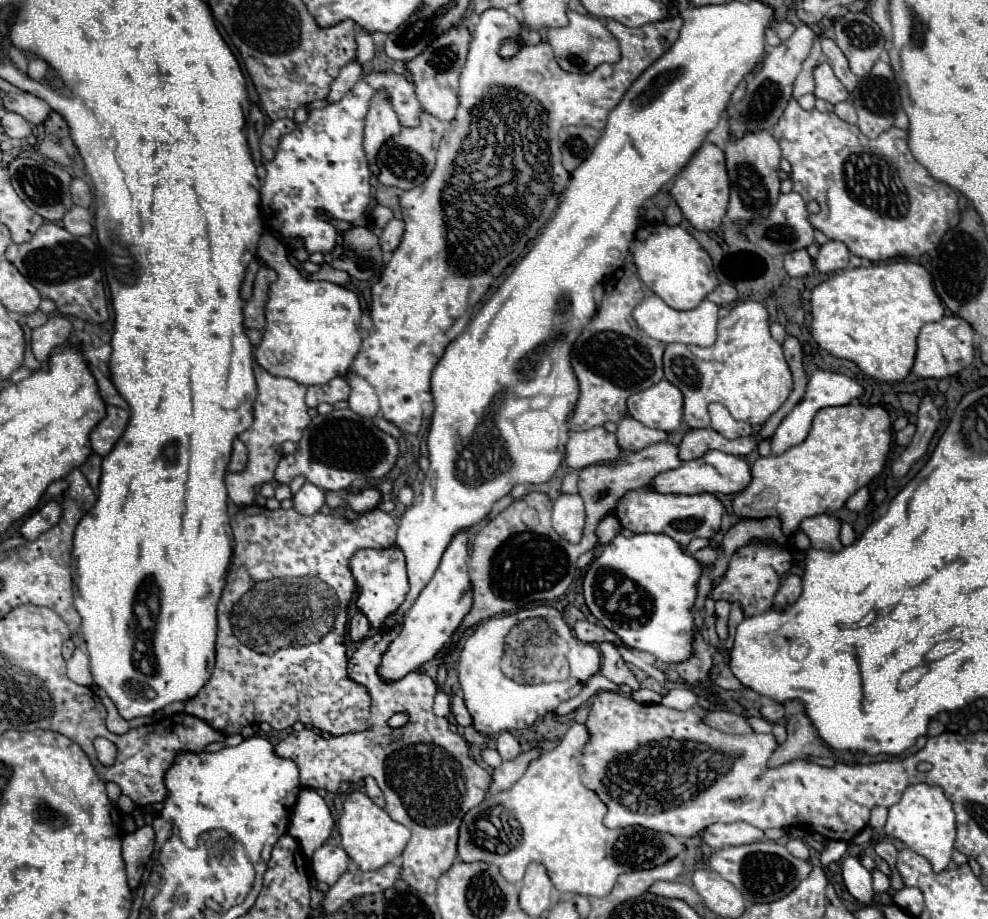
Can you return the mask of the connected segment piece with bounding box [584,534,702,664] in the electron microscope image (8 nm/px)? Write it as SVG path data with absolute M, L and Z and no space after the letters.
M618 534L612 538L600 552L596 560L592 560L588 568L588 576L584 576L584 584L606 584L606 570L620 572L622 576L636 582L640 588L652 596L652 604L644 604L644 622L630 614L628 628L614 626L612 630L636 650L644 650L654 654L658 660L666 664L676 664L686 660L692 654L692 606L698 592L700 564L682 552L682 548L666 534Z

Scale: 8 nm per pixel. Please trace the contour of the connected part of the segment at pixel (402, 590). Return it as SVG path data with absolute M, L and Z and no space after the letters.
M398 546L382 548L382 550L358 550L350 558L350 572L356 580L358 588L358 610L368 618L372 630L380 630L388 616L392 616L404 602L408 594L408 576L406 576L406 562L404 554Z

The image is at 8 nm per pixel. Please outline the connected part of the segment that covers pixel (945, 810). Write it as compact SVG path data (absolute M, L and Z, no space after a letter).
M912 784L904 790L902 800L888 808L888 820L884 826L886 836L902 840L910 850L928 858L936 872L948 868L954 850L954 836L956 836L956 822L950 800L944 796L940 786L930 784Z

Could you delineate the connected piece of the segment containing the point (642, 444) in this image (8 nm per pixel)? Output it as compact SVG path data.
M624 416L618 422L618 430L616 430L616 438L618 438L618 446L626 452L638 452L640 448L646 448L648 444L658 444L666 440L666 432L656 430L656 428L648 428L644 424L640 424L638 420L634 420L632 416Z

